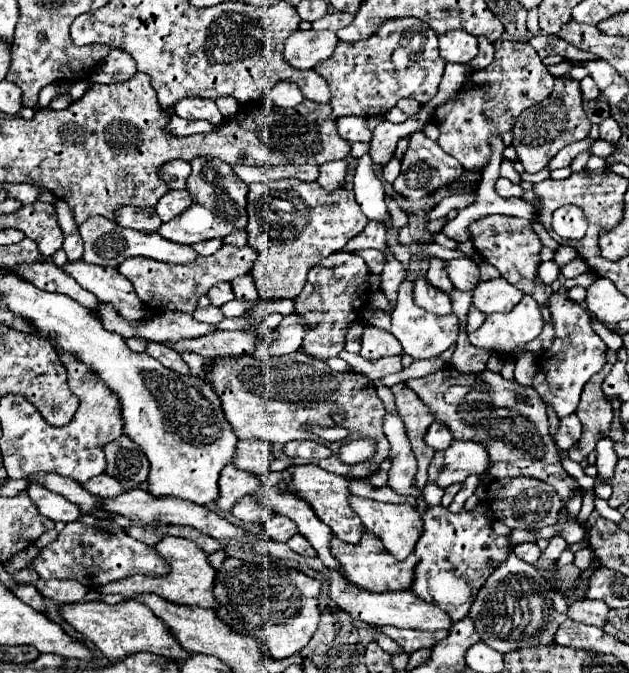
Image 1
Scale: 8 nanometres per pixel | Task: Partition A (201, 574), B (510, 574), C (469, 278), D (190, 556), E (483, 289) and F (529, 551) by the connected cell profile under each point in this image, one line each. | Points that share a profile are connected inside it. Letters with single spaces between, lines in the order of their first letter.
A D
B
C
E
F

